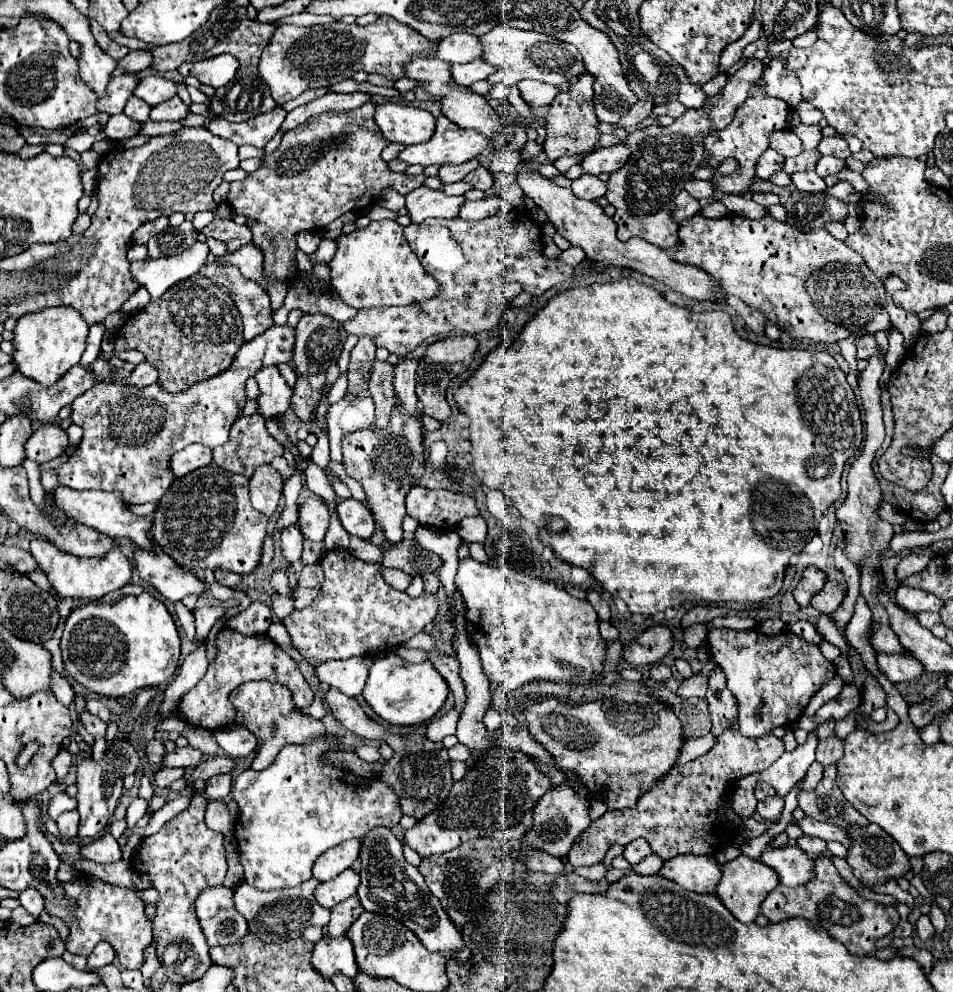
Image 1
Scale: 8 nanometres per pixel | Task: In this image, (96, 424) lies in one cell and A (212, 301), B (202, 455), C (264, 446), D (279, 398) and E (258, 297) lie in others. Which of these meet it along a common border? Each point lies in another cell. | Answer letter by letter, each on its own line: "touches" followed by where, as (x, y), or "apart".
A: touches (202, 379)
B: touches (183, 448)
C: touches (228, 434)
D: touches (264, 366)
E: touches (259, 334)

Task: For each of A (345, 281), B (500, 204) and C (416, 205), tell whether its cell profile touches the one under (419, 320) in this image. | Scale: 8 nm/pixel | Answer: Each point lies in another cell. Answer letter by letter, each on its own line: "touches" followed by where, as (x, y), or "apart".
A: touches (424, 268)
B: touches (486, 217)
C: touches (434, 217)

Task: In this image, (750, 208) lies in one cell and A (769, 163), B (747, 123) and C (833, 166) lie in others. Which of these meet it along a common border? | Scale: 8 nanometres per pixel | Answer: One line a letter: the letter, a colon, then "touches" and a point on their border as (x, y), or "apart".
A: apart
B: touches (738, 194)
C: apart

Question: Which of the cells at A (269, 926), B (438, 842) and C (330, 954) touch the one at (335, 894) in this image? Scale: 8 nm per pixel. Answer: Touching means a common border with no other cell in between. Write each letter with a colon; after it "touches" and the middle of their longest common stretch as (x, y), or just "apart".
A: touches (317, 900)
B: apart
C: apart

